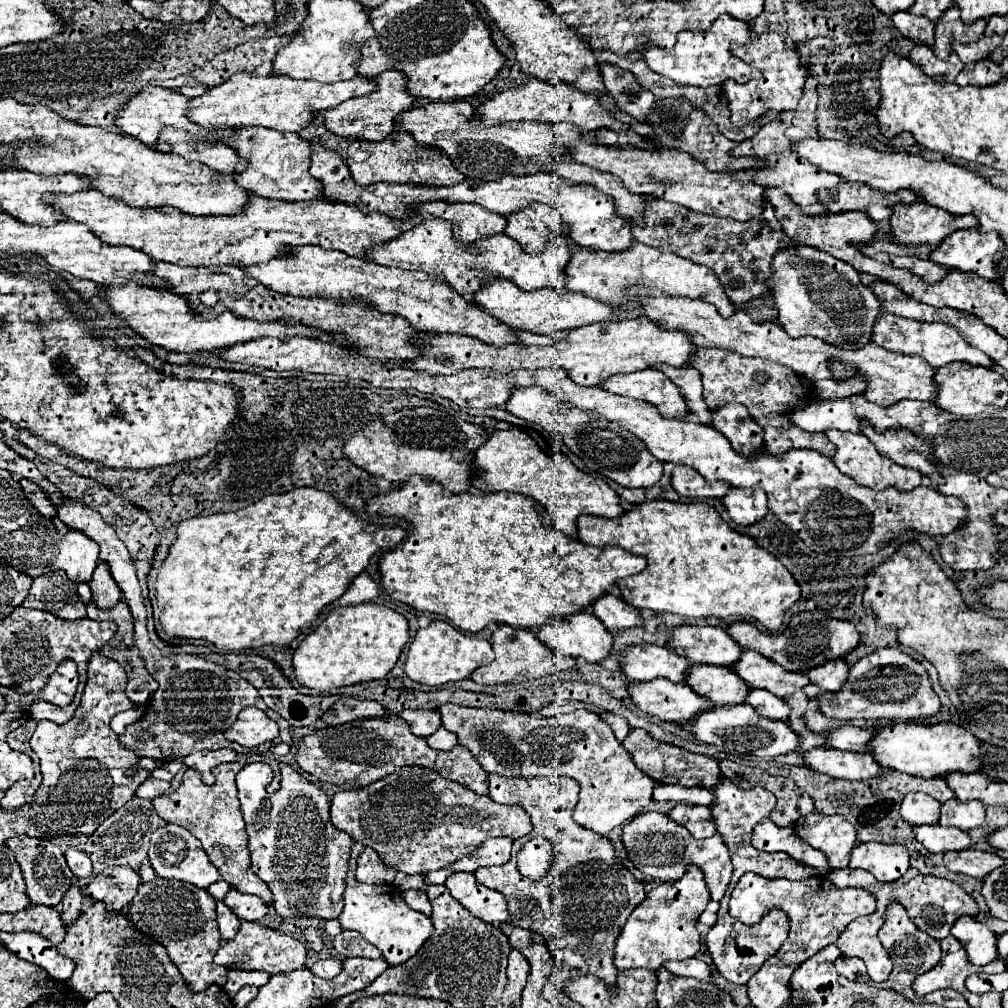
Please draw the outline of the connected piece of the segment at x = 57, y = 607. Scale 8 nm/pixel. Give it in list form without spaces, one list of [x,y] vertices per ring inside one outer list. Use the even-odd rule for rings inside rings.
[[[60,570],[34,578],[24,608],[38,608],[56,614],[64,620],[78,620],[86,616],[86,606],[78,598],[76,584]]]

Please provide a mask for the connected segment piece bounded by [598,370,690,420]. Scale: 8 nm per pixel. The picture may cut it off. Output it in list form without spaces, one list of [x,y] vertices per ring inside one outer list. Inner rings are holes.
[[[640,370],[634,374],[616,374],[598,388],[614,392],[618,396],[638,398],[658,408],[664,418],[686,420],[690,416],[688,404],[682,398],[678,386],[658,370]]]

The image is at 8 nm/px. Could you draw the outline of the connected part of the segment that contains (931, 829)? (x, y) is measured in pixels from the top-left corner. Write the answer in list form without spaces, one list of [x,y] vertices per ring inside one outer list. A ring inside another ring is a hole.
[[[940,824],[934,826],[914,826],[916,840],[930,852],[948,852],[948,850],[964,850],[970,846],[970,836],[958,828],[944,828]]]

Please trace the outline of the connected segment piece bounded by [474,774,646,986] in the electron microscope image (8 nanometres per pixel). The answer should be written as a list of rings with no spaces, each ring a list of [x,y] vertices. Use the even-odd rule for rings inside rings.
[[[490,774],[490,798],[494,802],[500,802],[500,804],[520,806],[530,816],[534,830],[524,838],[514,840],[512,858],[510,858],[508,864],[482,868],[474,876],[482,886],[498,890],[506,896],[508,912],[512,916],[514,926],[536,932],[546,940],[546,946],[548,946],[554,962],[560,968],[558,976],[566,978],[566,976],[592,974],[600,980],[604,980],[608,986],[614,986],[614,978],[618,974],[618,970],[614,966],[616,938],[622,932],[622,926],[626,924],[632,910],[644,900],[646,892],[644,892],[644,884],[638,882],[622,866],[622,862],[616,856],[616,850],[610,844],[610,840],[606,840],[604,836],[594,834],[592,830],[584,830],[582,826],[578,826],[574,822],[572,814],[579,799],[579,791],[578,782],[568,778],[568,776],[560,776],[560,778],[544,778],[544,776],[540,776],[540,778],[538,776],[536,778],[506,778],[506,776],[500,776],[500,774]],[[538,836],[548,838],[552,842],[554,862],[552,862],[552,868],[550,868],[548,876],[540,882],[534,882],[534,880],[524,878],[520,874],[520,870],[516,868],[516,854],[530,838],[538,838]]]

